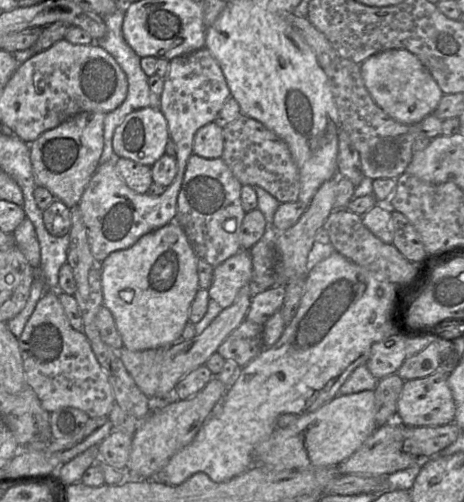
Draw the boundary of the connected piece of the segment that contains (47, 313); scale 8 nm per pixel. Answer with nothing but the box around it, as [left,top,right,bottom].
[18,290,115,419]

